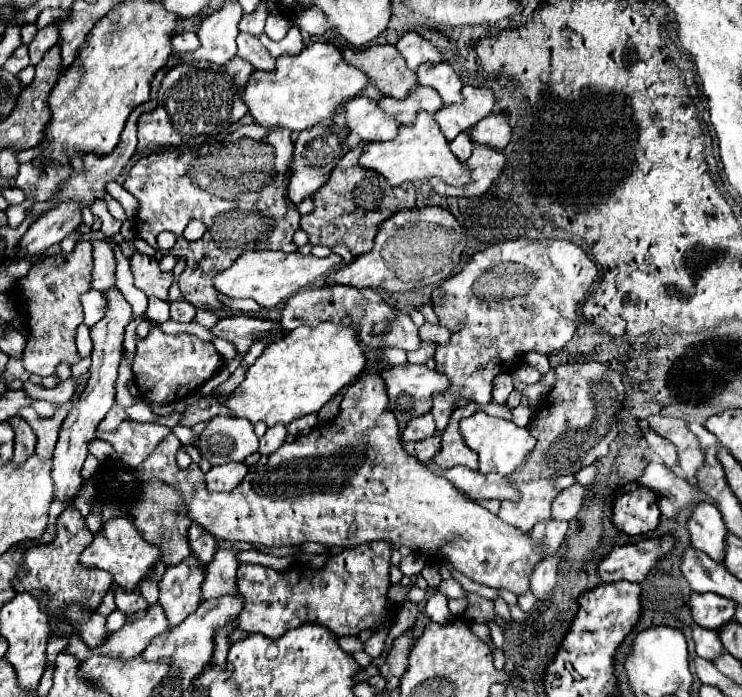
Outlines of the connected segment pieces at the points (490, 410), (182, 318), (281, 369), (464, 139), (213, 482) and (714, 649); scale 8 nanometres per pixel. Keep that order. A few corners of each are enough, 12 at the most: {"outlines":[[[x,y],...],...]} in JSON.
{"outlines":[[[489,402],[479,406],[485,414],[509,418],[511,410],[505,404]],[[185,300],[171,302],[171,320],[191,322],[197,308]],[[351,326],[269,344],[221,404],[253,424],[319,412],[365,356]],[[467,132],[449,142],[459,162],[471,156],[473,142]],[[243,462],[207,472],[209,492],[233,490],[249,472]],[[693,624],[697,656],[713,660],[723,654],[715,630]]]}

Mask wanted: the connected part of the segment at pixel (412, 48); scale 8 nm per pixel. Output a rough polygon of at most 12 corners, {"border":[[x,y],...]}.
{"border":[[407,32],[395,46],[409,70],[435,64],[441,52],[419,34]]}

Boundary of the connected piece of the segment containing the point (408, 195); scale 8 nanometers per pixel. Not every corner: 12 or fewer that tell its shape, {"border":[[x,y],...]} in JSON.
{"border":[[347,152],[301,216],[311,246],[373,248],[377,228],[415,208]]}

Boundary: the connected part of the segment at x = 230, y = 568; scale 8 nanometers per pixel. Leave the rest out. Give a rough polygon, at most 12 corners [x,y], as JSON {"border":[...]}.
{"border":[[217,550],[201,600],[235,596],[237,550]]}

